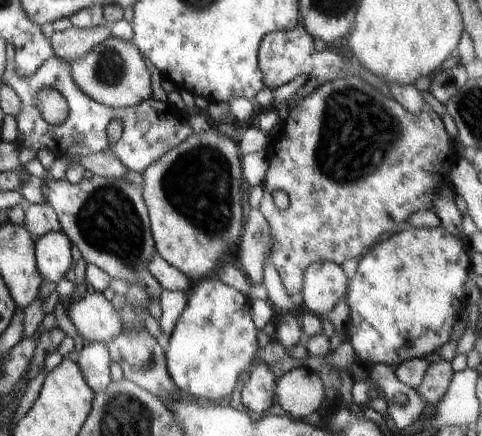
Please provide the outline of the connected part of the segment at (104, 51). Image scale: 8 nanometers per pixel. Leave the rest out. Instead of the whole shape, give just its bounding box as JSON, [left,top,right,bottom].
[68,35,153,108]

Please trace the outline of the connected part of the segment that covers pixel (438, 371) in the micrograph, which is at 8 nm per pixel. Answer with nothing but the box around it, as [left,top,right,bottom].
[417,358,453,406]

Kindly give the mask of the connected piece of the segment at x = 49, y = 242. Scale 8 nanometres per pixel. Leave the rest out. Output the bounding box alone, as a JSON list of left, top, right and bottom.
[35,231,74,283]

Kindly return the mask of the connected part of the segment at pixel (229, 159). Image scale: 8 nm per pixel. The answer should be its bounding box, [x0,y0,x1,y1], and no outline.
[142,126,243,282]

